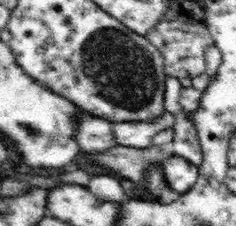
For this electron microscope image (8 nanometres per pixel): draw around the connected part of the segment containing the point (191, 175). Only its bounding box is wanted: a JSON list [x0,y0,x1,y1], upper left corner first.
[162,155,198,196]

